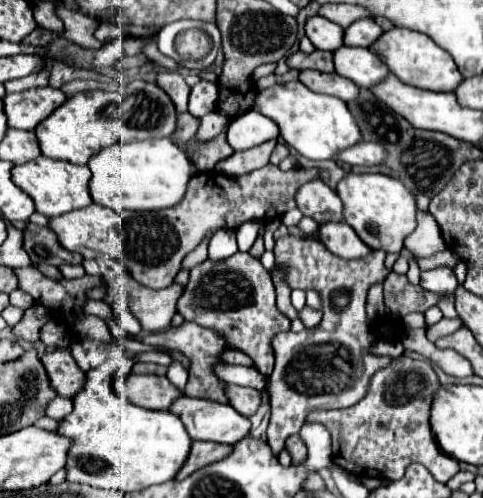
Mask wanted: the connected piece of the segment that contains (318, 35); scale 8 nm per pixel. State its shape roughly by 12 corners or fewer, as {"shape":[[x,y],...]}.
{"shape":[[324,16],[306,22],[306,36],[318,50],[338,50],[344,28]]}

